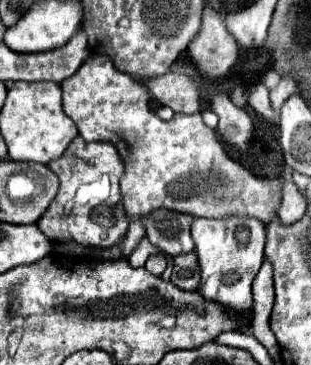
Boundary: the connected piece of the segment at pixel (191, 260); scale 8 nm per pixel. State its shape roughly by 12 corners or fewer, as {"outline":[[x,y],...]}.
{"outline":[[197,253],[173,259],[171,281],[185,291],[201,283]]}

